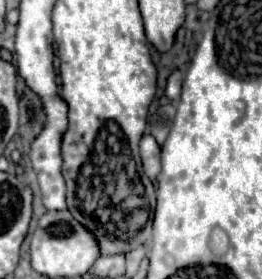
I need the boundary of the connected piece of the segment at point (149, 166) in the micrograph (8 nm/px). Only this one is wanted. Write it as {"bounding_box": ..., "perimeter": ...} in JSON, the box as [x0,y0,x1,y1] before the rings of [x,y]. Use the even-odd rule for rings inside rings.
{"bounding_box":[139,134,161,180],"perimeter":[[[147,134],[147,136],[141,138],[139,150],[141,150],[141,160],[143,160],[145,174],[151,180],[155,180],[157,174],[161,172],[161,148],[159,148],[159,144],[155,142],[155,138],[151,134]]]}

